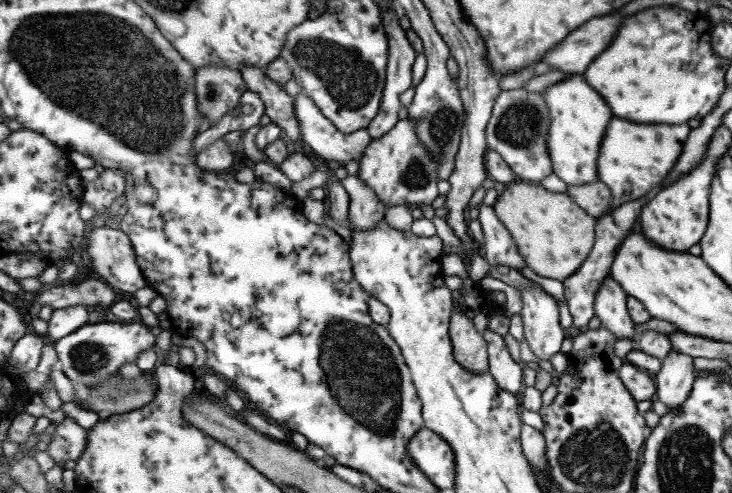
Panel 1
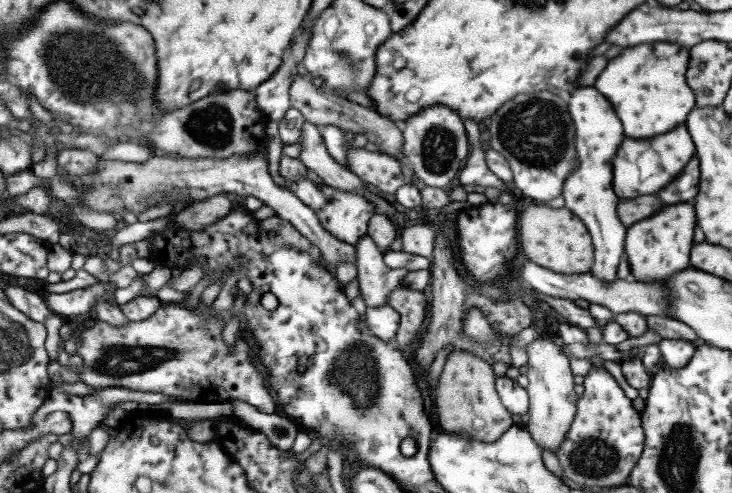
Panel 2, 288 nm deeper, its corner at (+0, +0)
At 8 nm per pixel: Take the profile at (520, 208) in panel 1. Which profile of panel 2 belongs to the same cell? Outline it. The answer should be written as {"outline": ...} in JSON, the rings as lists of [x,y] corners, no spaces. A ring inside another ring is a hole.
{"outline":[[[533,202],[519,212],[519,244],[529,262],[557,274],[589,274],[593,266],[593,242],[585,224],[565,206],[553,210],[545,204]]]}

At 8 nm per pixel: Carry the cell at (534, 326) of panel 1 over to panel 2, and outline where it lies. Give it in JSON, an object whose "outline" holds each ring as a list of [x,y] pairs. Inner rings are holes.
{"outline":[[[539,334],[537,340],[527,344],[527,370],[525,376],[529,380],[527,394],[529,394],[529,420],[523,424],[523,428],[533,436],[537,446],[541,450],[559,452],[569,426],[575,418],[577,408],[577,396],[573,392],[573,374],[567,356],[561,352],[559,340],[549,334]]]}

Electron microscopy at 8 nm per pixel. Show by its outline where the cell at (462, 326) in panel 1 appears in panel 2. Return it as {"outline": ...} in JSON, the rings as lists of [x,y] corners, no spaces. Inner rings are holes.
{"outline":[[[455,352],[453,356],[449,356],[435,392],[439,426],[449,434],[465,436],[479,442],[499,440],[511,426],[515,426],[515,416],[511,416],[511,412],[499,404],[501,398],[497,398],[493,382],[493,372],[487,362],[467,352]]]}

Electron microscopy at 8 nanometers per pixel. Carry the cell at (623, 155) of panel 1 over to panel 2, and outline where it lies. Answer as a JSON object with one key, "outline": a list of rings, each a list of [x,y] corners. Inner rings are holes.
{"outline":[[[681,124],[661,136],[649,138],[649,140],[629,140],[625,138],[619,144],[619,150],[613,156],[611,162],[611,176],[613,176],[613,194],[617,198],[637,198],[637,196],[655,196],[665,186],[669,186],[679,174],[681,168],[687,166],[687,162],[693,160],[693,154],[697,154],[693,140],[687,132],[687,126]]]}

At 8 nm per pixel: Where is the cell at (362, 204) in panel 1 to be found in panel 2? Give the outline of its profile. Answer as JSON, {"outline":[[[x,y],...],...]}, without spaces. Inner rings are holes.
{"outline":[[[369,234],[359,240],[361,242],[355,244],[359,254],[359,292],[367,308],[387,306],[389,296],[401,286],[405,272],[397,272],[385,262],[385,252]]]}

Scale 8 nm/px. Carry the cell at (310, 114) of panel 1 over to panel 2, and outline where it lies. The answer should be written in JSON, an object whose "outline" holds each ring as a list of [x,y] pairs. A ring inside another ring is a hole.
{"outline":[[[349,148],[349,170],[365,184],[379,188],[385,194],[397,194],[405,186],[405,174],[401,162],[389,154],[367,152],[365,148]]]}

